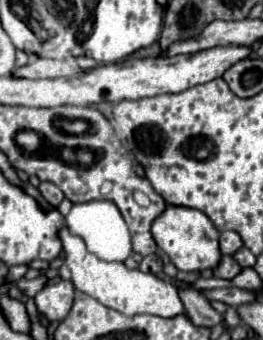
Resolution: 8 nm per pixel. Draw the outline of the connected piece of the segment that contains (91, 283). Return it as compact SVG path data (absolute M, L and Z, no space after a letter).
M66 228L60 230L60 238L64 244L64 262L72 272L72 284L76 290L96 298L104 306L118 310L122 314L156 314L162 318L172 318L178 314L186 314L182 300L178 298L178 290L172 282L166 282L154 274L144 274L140 270L130 270L122 262L104 262L98 256L92 256L84 242L78 236L72 236Z

